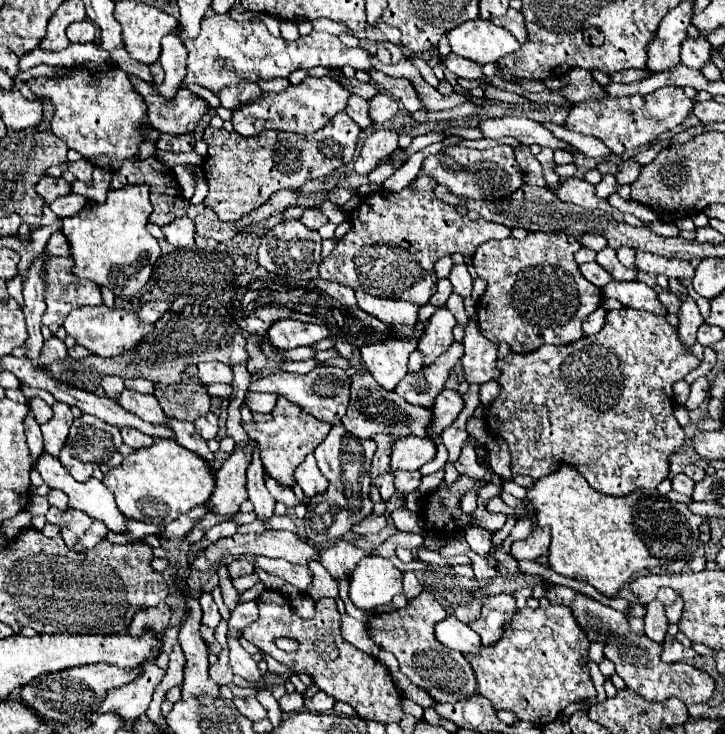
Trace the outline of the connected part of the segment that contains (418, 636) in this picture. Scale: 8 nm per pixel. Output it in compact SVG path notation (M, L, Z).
M422 591L404 609L372 615L368 619L368 633L374 639L374 643L396 655L400 671L414 685L428 691L438 703L456 703L464 697L476 695L476 681L474 681L476 677L462 653L452 651L436 641L434 625L444 617L446 617L444 607L428 591Z

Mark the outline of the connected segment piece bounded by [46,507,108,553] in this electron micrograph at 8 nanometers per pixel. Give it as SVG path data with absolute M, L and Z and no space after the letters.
M50 507L50 511L46 513L46 521L60 527L60 535L66 547L76 553L96 547L96 543L100 543L100 539L104 539L108 533L102 523L88 519L88 515L76 509L56 511L56 507Z

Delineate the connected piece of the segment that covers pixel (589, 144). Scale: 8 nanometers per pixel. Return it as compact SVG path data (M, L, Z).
M552 122L544 123L544 126L552 131L556 137L566 141L584 154L601 159L605 158L611 151L600 141L592 136L582 135L573 131L569 131L562 125L557 125Z

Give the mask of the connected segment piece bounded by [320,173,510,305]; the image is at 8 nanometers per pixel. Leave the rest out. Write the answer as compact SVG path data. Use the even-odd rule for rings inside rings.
M418 173L416 175L416 179L406 187L406 189L402 189L399 193L388 192L388 195L378 191L373 192L370 196L364 198L369 198L369 201L362 201L352 213L350 213L350 231L336 243L336 247L334 247L334 251L330 253L330 257L326 257L326 259L322 259L322 263L320 263L320 277L322 279L328 279L328 281L336 281L336 283L342 283L342 285L348 285L348 287L352 287L354 291L356 289L362 289L362 291L368 291L370 295L376 295L376 297L388 297L388 299L404 299L404 301L410 301L410 303L416 303L416 305L426 305L428 303L428 299L432 297L432 293L436 293L436 275L434 275L434 263L440 259L440 257L444 257L444 255L454 255L454 253L460 253L460 255L464 255L464 257L470 257L470 255L474 255L474 251L476 251L476 247L480 245L480 243L486 243L486 241L490 241L490 239L506 239L506 237L510 237L510 229L508 227L500 227L498 223L492 223L492 221L484 221L484 219L478 219L478 221L472 221L468 215L460 215L458 211L456 211L456 207L450 207L450 205L446 205L446 203L442 203L442 201L438 201L436 199L436 195L434 195L434 187L436 187L438 183L436 183L436 179L432 179L432 177L428 177L428 175L424 175L424 173ZM368 202L376 202L374 203L374 208L370 207Z

